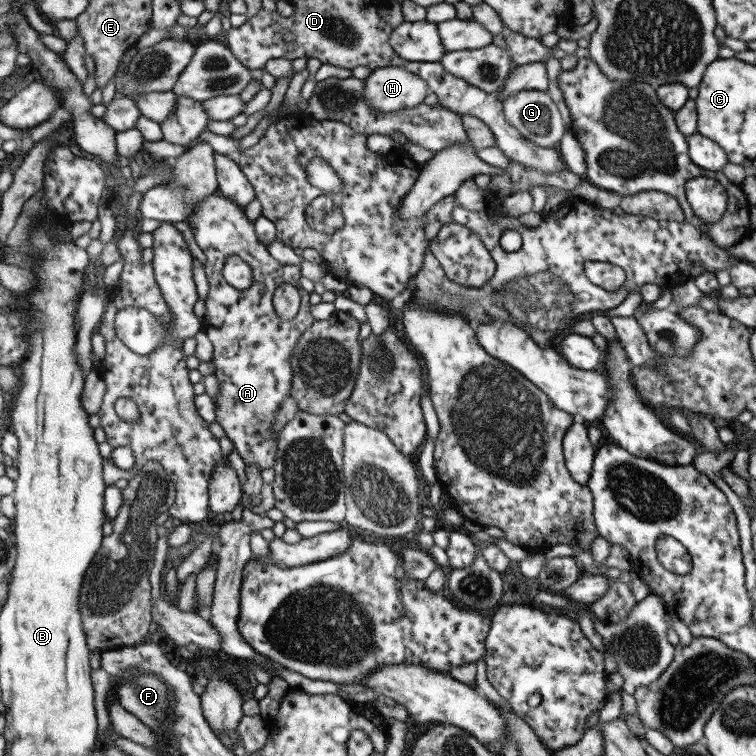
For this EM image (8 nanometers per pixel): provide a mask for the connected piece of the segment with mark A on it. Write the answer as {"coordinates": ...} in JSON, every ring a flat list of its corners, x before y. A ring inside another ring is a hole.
{"coordinates":[[219,188,214,194,203,198,195,211,187,218,186,222,193,230,194,240,206,255,205,273,209,282,209,291,206,300,206,315,203,323,204,332,214,346,213,364,219,384,219,394,216,405,216,421,225,430,226,437,234,443,238,455,246,464,258,465,261,470,270,468,276,460,278,452,278,434,271,432,271,426,275,421,276,411,292,392,292,350,298,344,298,340,306,333,306,330,314,324,311,315,309,295,299,285,300,264,288,265,278,262,267,249,267,245,261,243,255,233,253,222,246,218,244,206,238,206,230,202],[232,255,239,256,253,272,252,287,246,290,234,288,223,277,223,266,227,258],[281,284,291,284,300,290,301,306,294,319,280,319,273,306,274,291]]}

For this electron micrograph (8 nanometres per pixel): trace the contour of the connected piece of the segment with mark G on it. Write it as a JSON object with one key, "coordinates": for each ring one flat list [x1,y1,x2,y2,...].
{"coordinates":[[530,89,512,93,502,100,502,110,524,138,544,148,556,148,569,129,547,91]]}

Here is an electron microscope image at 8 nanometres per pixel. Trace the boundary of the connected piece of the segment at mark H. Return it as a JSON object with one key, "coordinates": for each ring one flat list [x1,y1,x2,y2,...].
{"coordinates":[[404,67,374,69,365,80,366,102,382,114,419,106,429,92,426,81]]}

